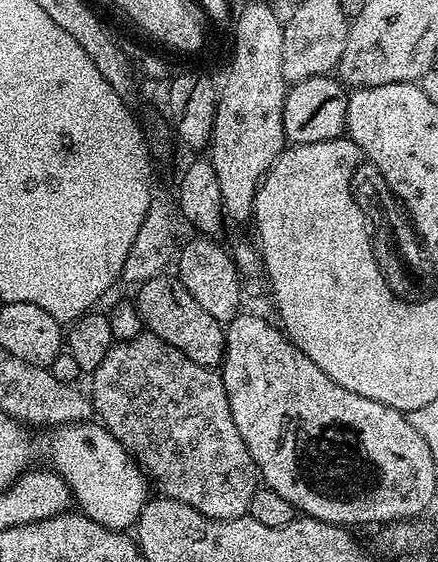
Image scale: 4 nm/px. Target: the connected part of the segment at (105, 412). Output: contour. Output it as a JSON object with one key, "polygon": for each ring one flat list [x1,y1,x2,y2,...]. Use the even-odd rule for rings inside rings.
{"polygon":[[144,333,112,342,105,361,90,372,89,379,89,398,98,422,131,454,160,496,181,501,210,519,229,520,247,515,249,501,253,501,253,493,261,485,259,468,245,441,241,441,241,433,237,433,223,376,218,370,197,365,197,361,189,361,169,341]]}

